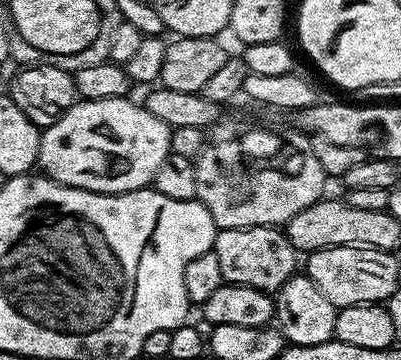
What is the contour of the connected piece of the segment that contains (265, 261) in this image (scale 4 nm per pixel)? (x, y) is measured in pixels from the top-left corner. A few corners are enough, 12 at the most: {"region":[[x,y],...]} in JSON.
{"region":[[281,227],[224,228],[227,284],[277,293],[300,268]]}

